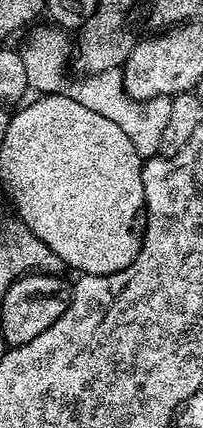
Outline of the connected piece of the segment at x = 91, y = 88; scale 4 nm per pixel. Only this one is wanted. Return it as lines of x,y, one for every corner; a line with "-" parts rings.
120,68
99,71
92,75
85,75
85,85
77,85
77,99
75,103
83,103
90,111
103,115
103,119
111,119
123,130
123,135
131,139
135,151
143,159
160,154
163,127
167,127
167,118
171,111
171,100
168,97
156,97
146,101
136,101
125,93
125,78
117,81
122,74

